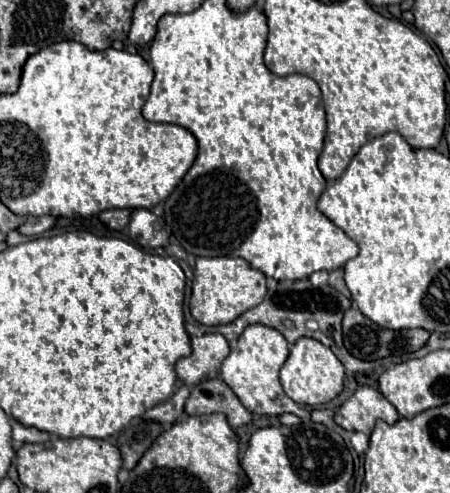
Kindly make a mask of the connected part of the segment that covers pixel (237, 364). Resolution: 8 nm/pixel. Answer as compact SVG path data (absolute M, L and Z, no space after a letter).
M251 324L243 330L239 336L237 348L231 350L231 354L223 360L221 366L221 380L235 392L235 396L241 400L241 404L253 412L253 414L283 414L291 412L301 416L301 406L297 406L281 388L279 384L279 368L289 356L289 344L283 338L283 334L271 326L263 324Z

